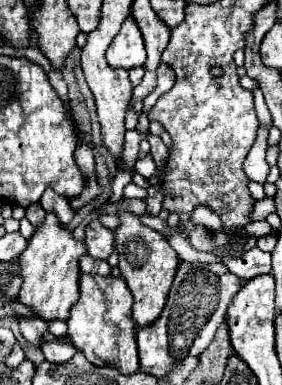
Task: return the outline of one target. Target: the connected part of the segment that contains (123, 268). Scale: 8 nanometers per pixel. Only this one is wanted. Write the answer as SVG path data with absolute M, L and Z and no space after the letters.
M119 211L119 227L115 229L115 249L119 253L119 271L121 277L127 281L131 293L133 293L133 319L135 323L141 325L149 325L153 323L155 317L159 317L169 287L173 283L177 265L179 265L179 257L175 253L175 249L169 245L169 241L153 231L151 227L141 223L141 217L131 213L131 211Z

